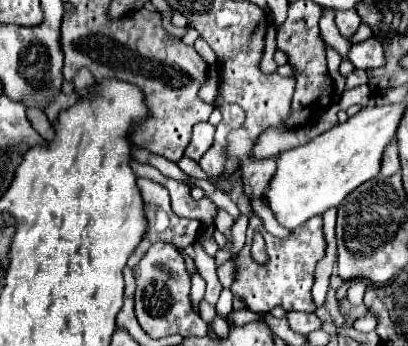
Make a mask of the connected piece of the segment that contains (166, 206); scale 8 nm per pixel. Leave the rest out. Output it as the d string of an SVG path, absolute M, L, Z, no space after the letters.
M137 179L137 187L141 191L141 197L143 197L143 211L145 211L145 219L147 219L147 233L143 235L141 243L137 245L137 249L131 253L131 259L127 261L129 267L135 267L139 263L139 259L147 253L147 249L155 243L155 241L167 241L175 247L181 247L185 249L187 245L195 243L197 235L199 235L199 221L193 221L193 219L183 219L179 215L173 213L171 209L171 203L169 203L169 193L165 187L161 187L159 183L153 183L153 181L147 181L147 179Z

